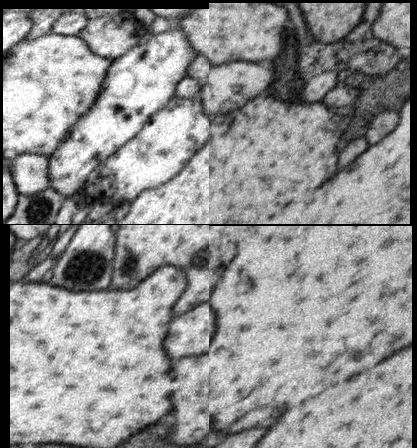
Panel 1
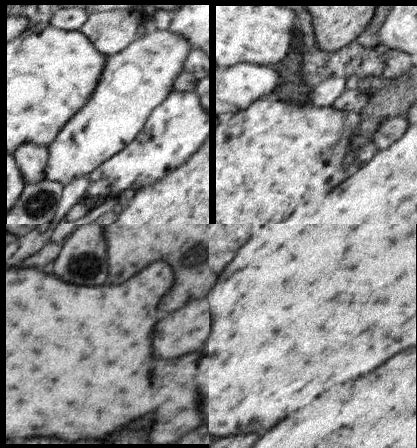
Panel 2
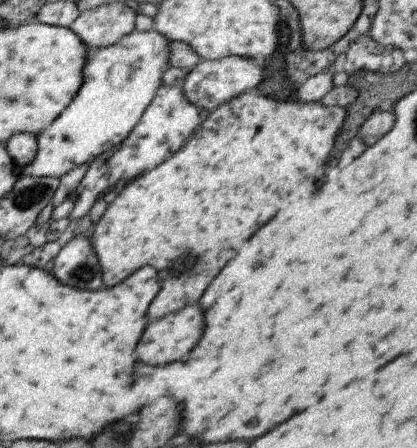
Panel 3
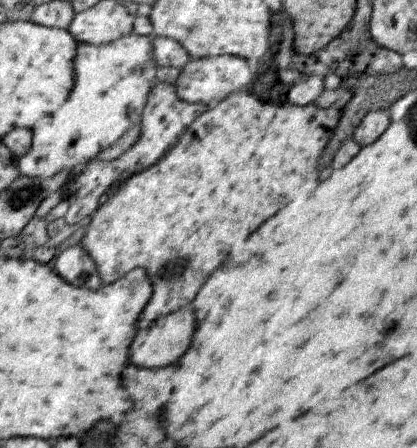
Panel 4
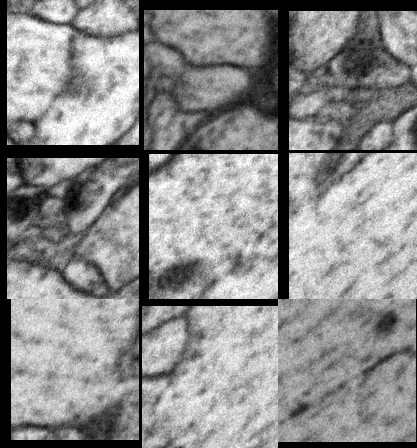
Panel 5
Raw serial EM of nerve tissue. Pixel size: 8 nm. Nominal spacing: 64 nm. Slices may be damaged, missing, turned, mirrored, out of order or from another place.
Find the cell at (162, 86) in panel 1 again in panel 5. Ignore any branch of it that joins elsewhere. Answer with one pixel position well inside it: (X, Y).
(111, 75)

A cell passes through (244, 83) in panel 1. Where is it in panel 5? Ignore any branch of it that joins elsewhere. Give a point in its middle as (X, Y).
(200, 89)

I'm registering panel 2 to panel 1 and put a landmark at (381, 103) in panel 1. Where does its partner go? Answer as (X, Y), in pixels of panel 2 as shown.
(395, 106)

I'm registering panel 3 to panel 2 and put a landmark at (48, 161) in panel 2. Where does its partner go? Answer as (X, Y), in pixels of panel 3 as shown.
(41, 157)

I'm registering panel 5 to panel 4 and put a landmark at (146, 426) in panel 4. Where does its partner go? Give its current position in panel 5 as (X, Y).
(148, 433)

